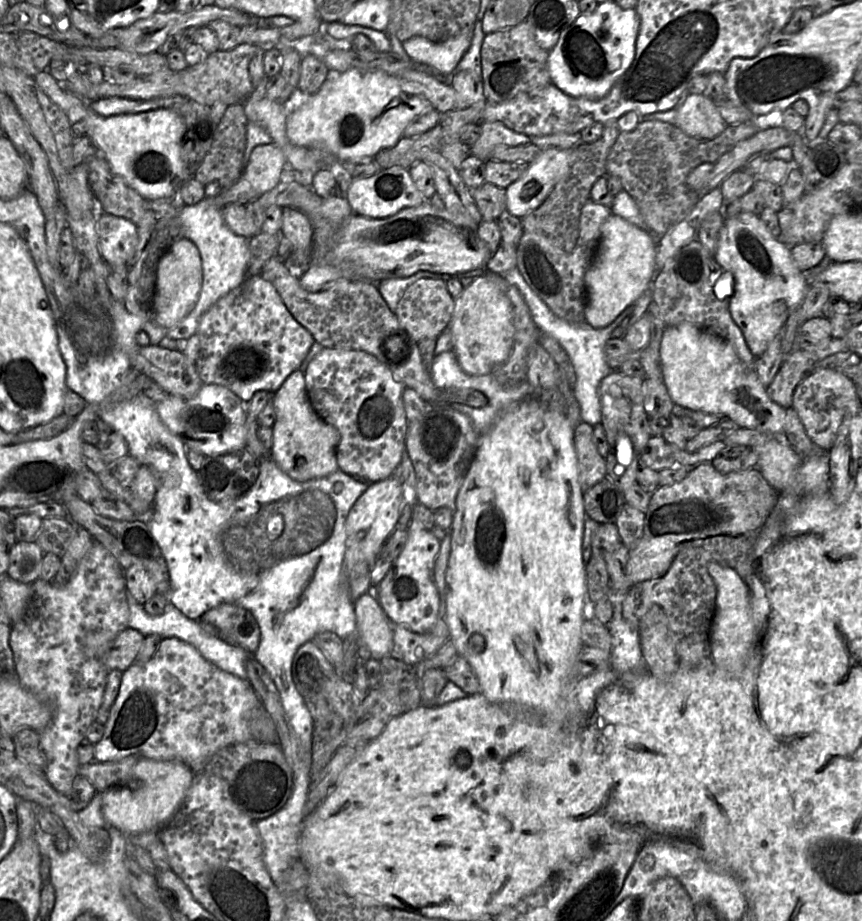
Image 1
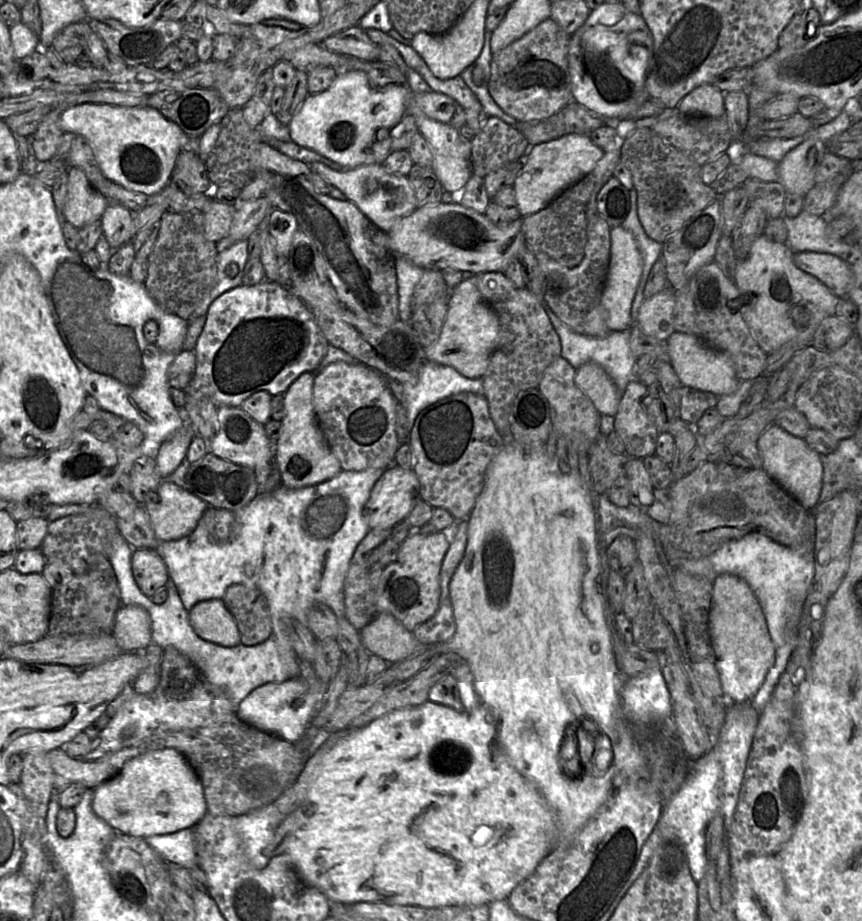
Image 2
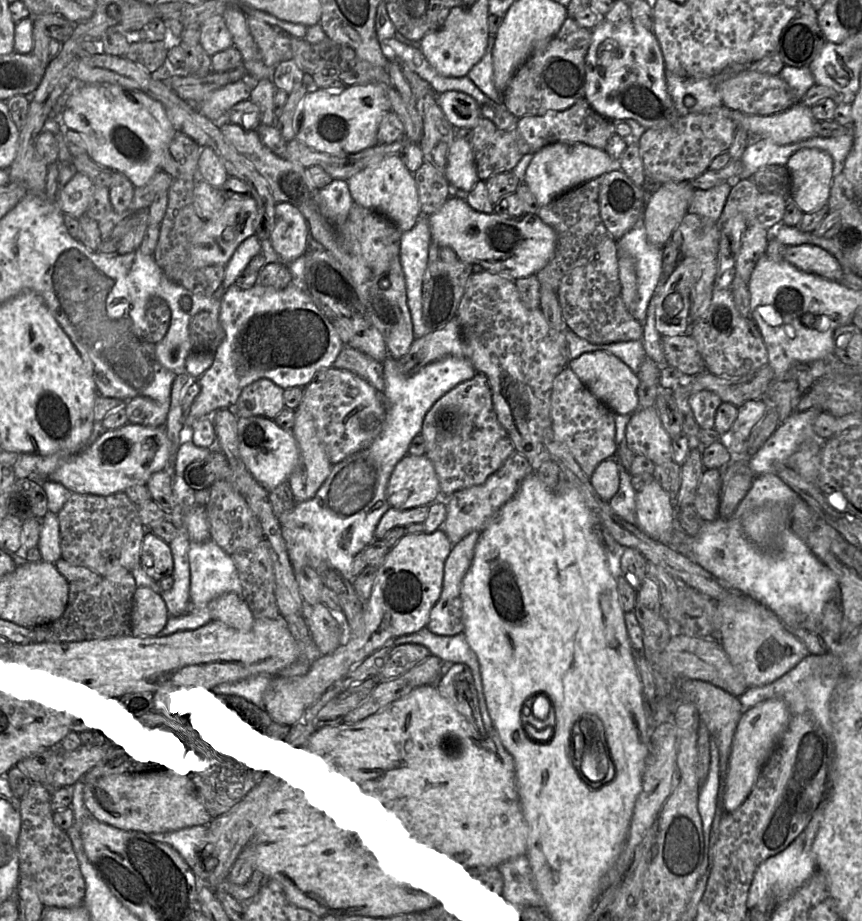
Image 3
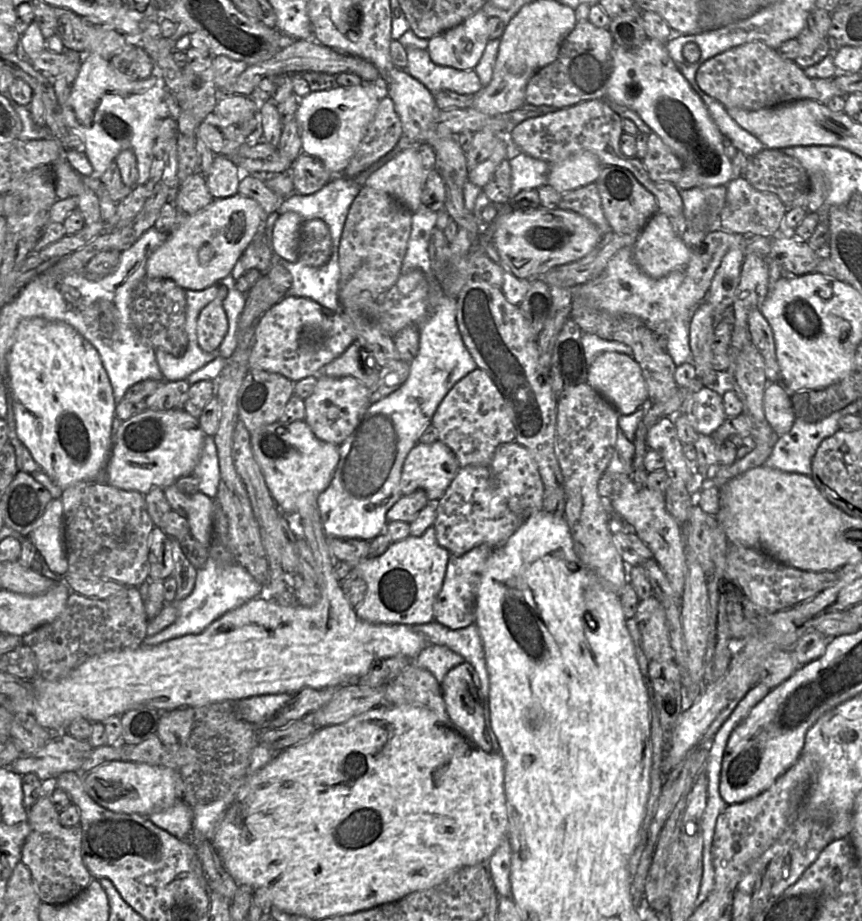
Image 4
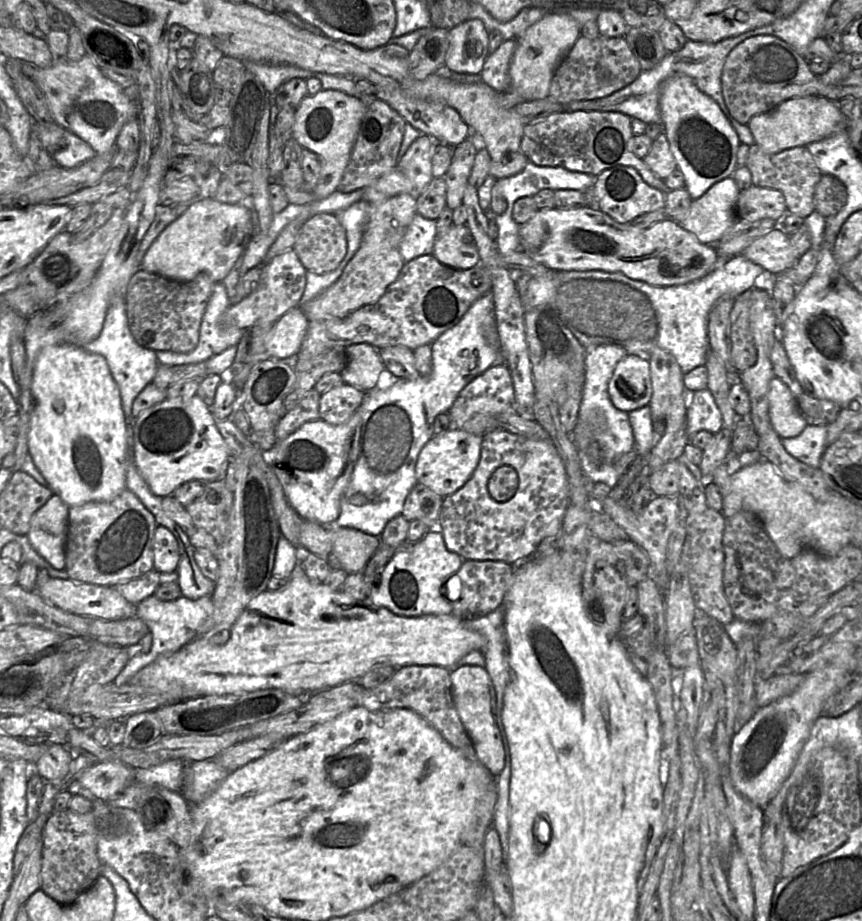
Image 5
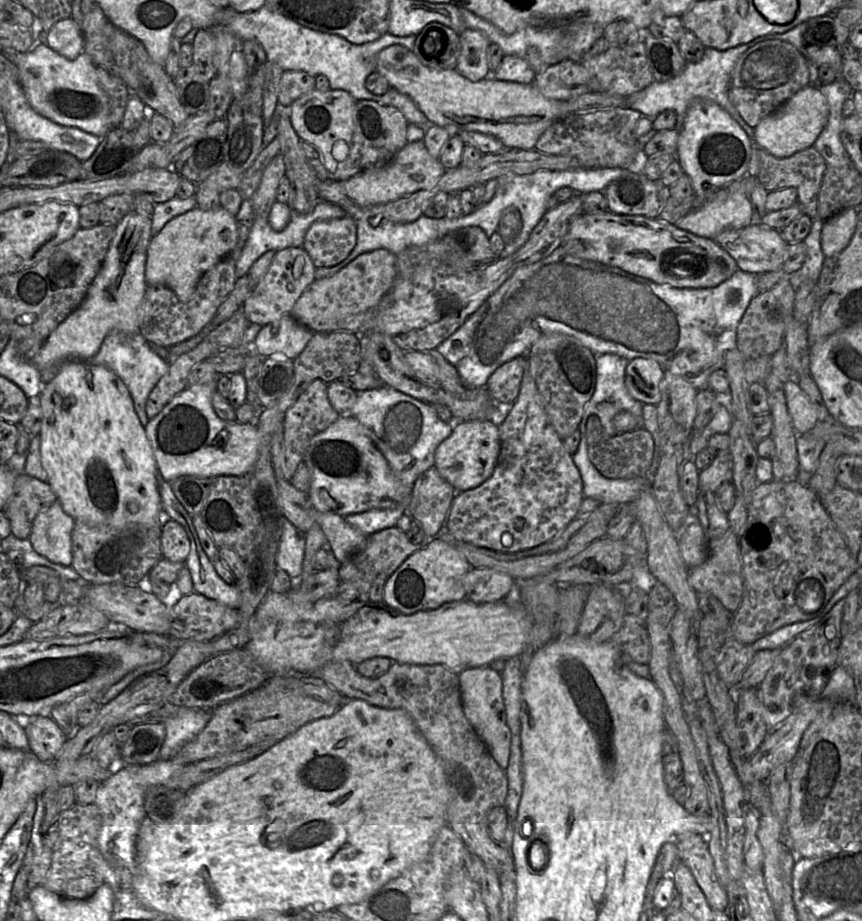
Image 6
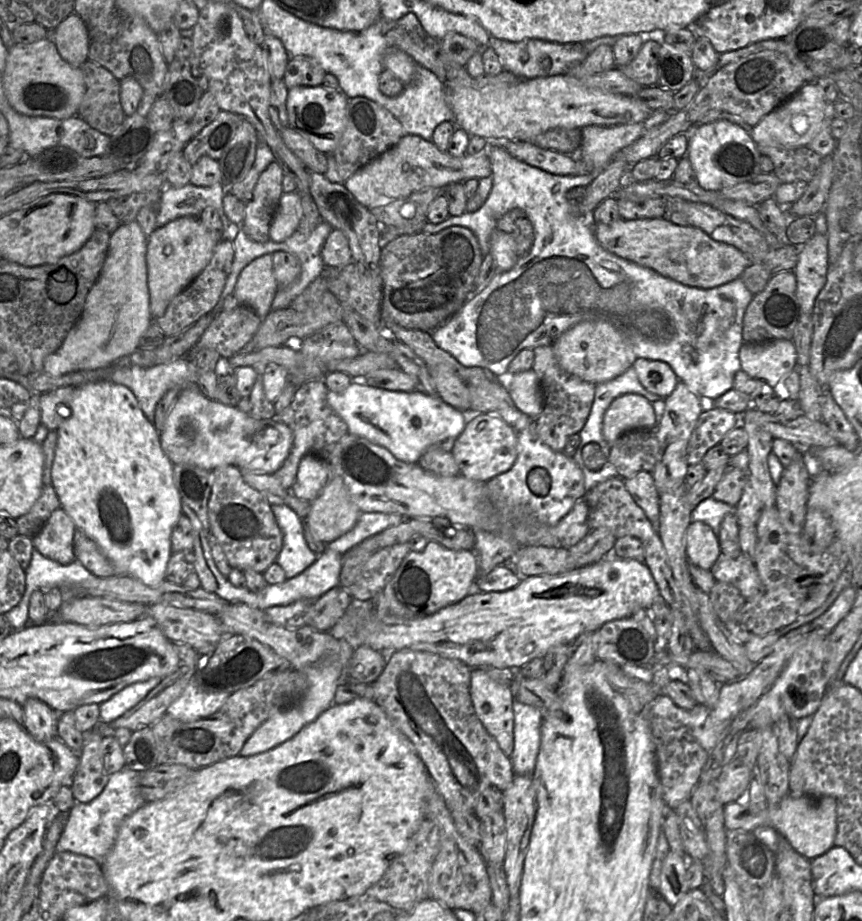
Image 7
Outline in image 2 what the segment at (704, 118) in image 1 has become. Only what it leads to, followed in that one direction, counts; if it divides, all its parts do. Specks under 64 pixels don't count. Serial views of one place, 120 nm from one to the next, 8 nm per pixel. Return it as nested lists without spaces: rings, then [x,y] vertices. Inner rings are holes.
[[[710,84],[694,88],[677,106],[684,116],[720,117],[724,115],[724,93]]]

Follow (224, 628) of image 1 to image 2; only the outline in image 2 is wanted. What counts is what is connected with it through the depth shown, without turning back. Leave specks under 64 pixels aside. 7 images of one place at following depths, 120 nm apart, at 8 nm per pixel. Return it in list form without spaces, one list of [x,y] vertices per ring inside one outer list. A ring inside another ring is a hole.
[[[234,584],[227,589],[222,600],[237,623],[241,644],[256,645],[271,636],[268,604],[258,588]]]

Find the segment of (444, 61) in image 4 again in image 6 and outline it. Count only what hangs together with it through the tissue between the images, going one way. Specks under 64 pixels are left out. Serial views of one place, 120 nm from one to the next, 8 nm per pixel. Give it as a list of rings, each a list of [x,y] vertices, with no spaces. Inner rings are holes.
[[[465,29],[461,33],[461,51],[456,70],[471,81],[480,81],[490,76],[487,51],[490,44],[486,35],[477,29]]]

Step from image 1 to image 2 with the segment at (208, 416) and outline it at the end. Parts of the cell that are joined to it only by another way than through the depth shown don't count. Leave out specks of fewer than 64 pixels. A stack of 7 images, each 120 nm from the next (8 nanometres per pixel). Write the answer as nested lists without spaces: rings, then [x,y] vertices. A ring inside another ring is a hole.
[[[218,406],[219,430],[208,442],[208,452],[233,463],[247,466],[253,470],[264,465],[274,455],[274,444],[265,432],[264,424],[252,419],[240,407]]]

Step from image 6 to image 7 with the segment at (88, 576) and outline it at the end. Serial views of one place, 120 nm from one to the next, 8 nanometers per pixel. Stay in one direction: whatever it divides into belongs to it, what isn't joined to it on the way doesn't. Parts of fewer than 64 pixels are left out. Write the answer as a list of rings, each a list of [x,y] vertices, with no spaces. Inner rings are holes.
[[[78,528],[74,534],[74,552],[75,559],[94,576],[104,578],[121,575],[97,543]]]

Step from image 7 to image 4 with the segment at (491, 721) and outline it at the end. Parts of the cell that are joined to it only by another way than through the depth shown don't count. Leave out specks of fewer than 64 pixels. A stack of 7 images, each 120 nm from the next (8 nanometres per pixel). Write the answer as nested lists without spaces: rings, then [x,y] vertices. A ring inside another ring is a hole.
[[[464,662],[450,670],[441,682],[441,688],[450,723],[475,747],[486,753],[497,751],[497,742],[489,725],[488,705],[481,698],[480,681],[473,666]]]

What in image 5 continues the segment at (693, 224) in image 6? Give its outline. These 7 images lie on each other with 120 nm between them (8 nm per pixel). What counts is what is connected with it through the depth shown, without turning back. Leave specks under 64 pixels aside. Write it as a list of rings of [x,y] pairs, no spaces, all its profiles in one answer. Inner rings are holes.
[[[733,177],[725,178],[711,186],[701,197],[692,201],[687,216],[679,223],[685,230],[696,235],[704,244],[716,244],[737,221],[736,202],[740,188]]]

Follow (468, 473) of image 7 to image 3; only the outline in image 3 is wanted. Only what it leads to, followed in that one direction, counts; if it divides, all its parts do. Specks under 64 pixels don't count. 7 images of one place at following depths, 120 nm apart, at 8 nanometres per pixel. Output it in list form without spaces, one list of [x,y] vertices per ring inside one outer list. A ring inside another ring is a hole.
[[[406,454],[396,464],[386,488],[387,501],[397,510],[429,506],[440,496],[434,466],[425,455]]]

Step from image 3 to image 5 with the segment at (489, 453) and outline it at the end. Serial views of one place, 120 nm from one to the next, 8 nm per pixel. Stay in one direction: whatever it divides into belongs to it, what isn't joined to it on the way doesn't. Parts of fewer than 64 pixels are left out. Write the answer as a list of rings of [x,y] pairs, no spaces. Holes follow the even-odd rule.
[[[506,363],[494,364],[468,383],[458,394],[447,412],[451,429],[461,429],[468,433],[484,436],[491,429],[494,415],[515,408],[515,390],[511,372]]]

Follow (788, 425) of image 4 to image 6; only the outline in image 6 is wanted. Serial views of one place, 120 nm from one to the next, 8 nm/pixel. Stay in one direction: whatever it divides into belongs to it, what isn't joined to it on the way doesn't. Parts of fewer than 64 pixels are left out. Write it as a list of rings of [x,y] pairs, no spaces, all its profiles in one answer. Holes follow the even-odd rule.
[[[790,378],[785,382],[784,396],[796,433],[802,435],[809,432],[818,421],[817,410],[796,378]]]

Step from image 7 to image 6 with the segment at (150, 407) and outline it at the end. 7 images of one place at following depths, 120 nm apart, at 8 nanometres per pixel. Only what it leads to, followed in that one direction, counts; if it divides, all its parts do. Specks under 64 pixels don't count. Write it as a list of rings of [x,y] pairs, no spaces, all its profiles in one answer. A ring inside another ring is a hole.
[[[111,331],[104,338],[97,354],[87,361],[91,364],[108,367],[122,380],[131,394],[141,424],[146,426],[149,421],[145,411],[147,398],[158,381],[168,371],[170,363],[155,353],[139,332],[125,334],[119,331]]]

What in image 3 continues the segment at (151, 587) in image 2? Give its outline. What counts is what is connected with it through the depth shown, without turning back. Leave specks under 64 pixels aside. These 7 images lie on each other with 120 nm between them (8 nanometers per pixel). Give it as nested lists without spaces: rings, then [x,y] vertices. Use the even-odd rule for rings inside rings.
[[[147,531],[141,548],[139,567],[157,584],[170,577],[173,572],[173,557],[167,542]]]

